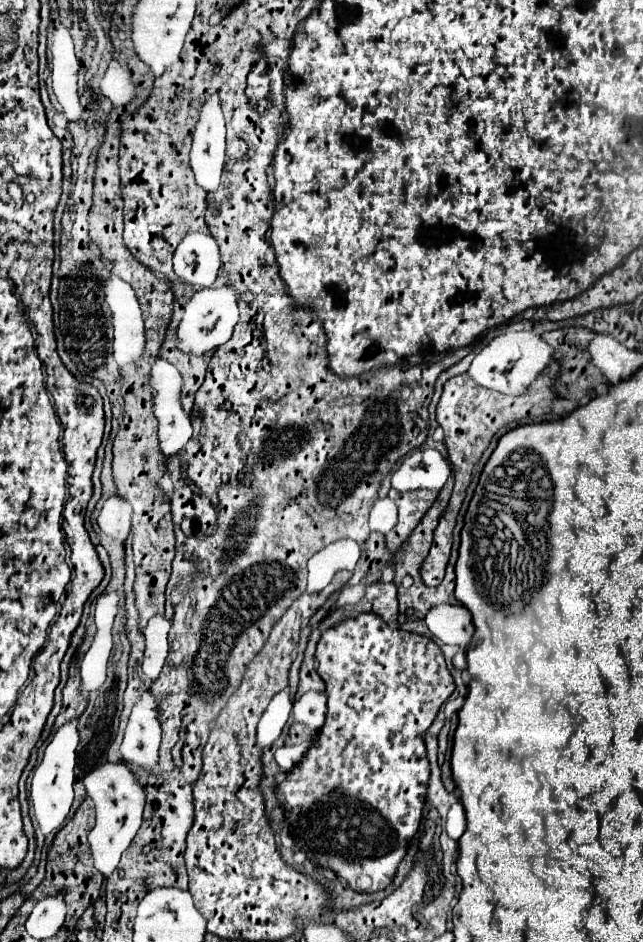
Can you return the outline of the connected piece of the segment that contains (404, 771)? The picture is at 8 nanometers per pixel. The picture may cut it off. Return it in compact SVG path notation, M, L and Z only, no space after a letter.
M370 613L358 615L354 619L346 619L346 623L338 623L338 627L332 627L330 631L326 631L326 635L318 643L316 661L318 661L318 675L326 683L328 717L316 737L314 745L304 755L304 759L280 783L280 791L284 793L282 807L288 813L288 823L292 827L292 839L294 839L296 847L300 847L300 851L306 855L306 859L312 865L332 869L340 879L344 879L358 893L374 893L392 883L396 867L406 855L406 845L420 827L422 809L424 809L424 801L426 801L426 789L428 789L428 777L430 777L430 767L428 767L426 747L424 747L424 733L432 725L440 705L452 695L454 679L446 667L440 647L432 639L416 635L416 633L400 631L400 629L390 629L388 625L384 627L384 621L378 619L378 615L370 615Z

